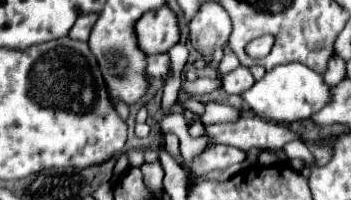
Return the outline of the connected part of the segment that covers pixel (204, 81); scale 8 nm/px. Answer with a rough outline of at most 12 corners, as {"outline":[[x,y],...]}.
{"outline":[[217,78],[187,80],[181,92],[203,96],[219,88]]}

